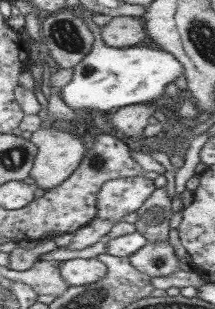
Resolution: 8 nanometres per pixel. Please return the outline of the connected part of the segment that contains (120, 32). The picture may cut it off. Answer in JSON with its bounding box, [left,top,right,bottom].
[101,16,147,48]

